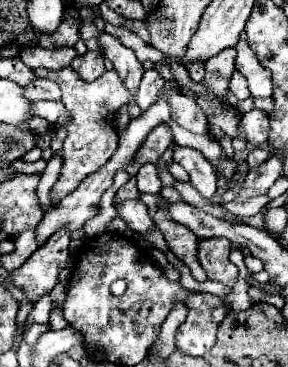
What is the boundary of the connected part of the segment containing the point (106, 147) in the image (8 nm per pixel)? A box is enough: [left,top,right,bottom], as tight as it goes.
[46,66,130,204]

